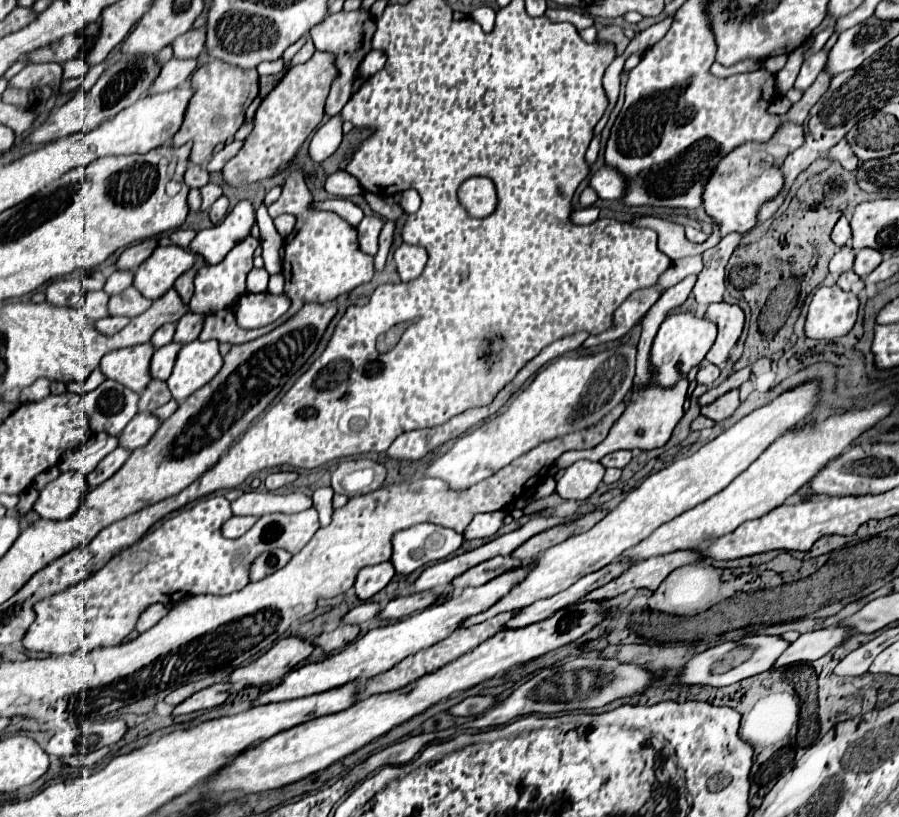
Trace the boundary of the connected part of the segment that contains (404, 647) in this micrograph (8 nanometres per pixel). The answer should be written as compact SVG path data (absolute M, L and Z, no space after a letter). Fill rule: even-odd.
M519 567L519 569L507 571L505 575L493 579L481 587L463 589L457 597L451 597L441 605L431 605L425 611L419 611L419 613L413 613L413 615L403 617L399 621L391 621L389 625L371 629L367 635L363 635L355 643L349 643L343 651L329 655L323 661L305 663L305 665L293 669L289 675L285 675L279 681L279 685L267 689L257 699L253 699L253 705L267 705L267 703L277 703L277 701L309 697L309 695L323 693L323 691L329 691L335 687L343 687L353 681L371 679L379 673L391 669L395 663L399 663L407 655L417 653L417 651L431 647L433 643L439 643L441 639L449 637L467 617L489 609L493 603L497 603L497 599L501 599L509 591L509 587L513 587L513 583L517 583L517 579L521 579L521 575L525 575L525 571L529 571L529 567Z

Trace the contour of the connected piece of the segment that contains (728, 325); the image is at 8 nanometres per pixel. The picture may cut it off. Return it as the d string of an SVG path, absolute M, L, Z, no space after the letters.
M713 303L709 305L705 319L713 321L719 327L717 339L707 353L707 361L713 365L721 365L723 361L729 359L729 351L735 347L741 331L743 331L743 311L739 305L729 305L729 303Z

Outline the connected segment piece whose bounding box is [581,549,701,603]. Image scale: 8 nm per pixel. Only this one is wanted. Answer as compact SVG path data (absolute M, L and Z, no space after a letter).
M673 551L671 555L661 555L657 559L647 559L645 563L639 565L631 565L627 571L623 571L619 577L615 577L613 581L609 581L603 587L597 587L595 591L591 591L585 599L581 601L607 601L607 599L615 599L617 595L623 595L629 589L649 589L655 591L659 587L659 583L677 567L681 565L689 565L689 563L699 563L701 559L697 559L697 551Z

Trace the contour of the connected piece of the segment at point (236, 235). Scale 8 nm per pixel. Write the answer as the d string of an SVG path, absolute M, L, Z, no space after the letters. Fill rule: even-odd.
M241 201L225 217L223 223L199 231L197 239L189 243L189 251L197 257L203 257L207 265L217 265L231 251L231 247L235 247L241 239L249 235L253 223L255 223L255 213L251 203Z

